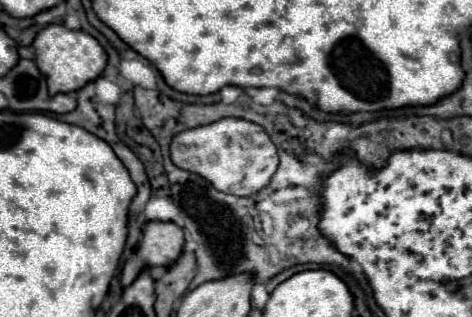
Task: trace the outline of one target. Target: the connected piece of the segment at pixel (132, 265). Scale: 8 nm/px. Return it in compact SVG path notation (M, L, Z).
M147 222L143 230L143 244L133 260L127 260L121 272L123 286L129 286L137 274L147 266L169 266L183 250L183 228L173 222Z

